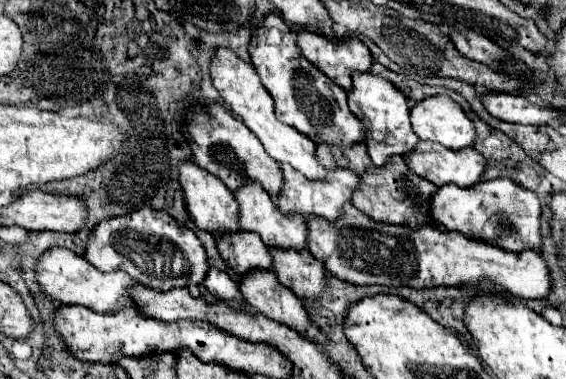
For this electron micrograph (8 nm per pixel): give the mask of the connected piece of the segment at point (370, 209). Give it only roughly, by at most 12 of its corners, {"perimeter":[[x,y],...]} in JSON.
{"perimeter":[[316,143],[326,169],[348,167],[352,205],[370,219],[412,229],[432,223],[436,193],[394,163],[376,167],[364,143]]}

